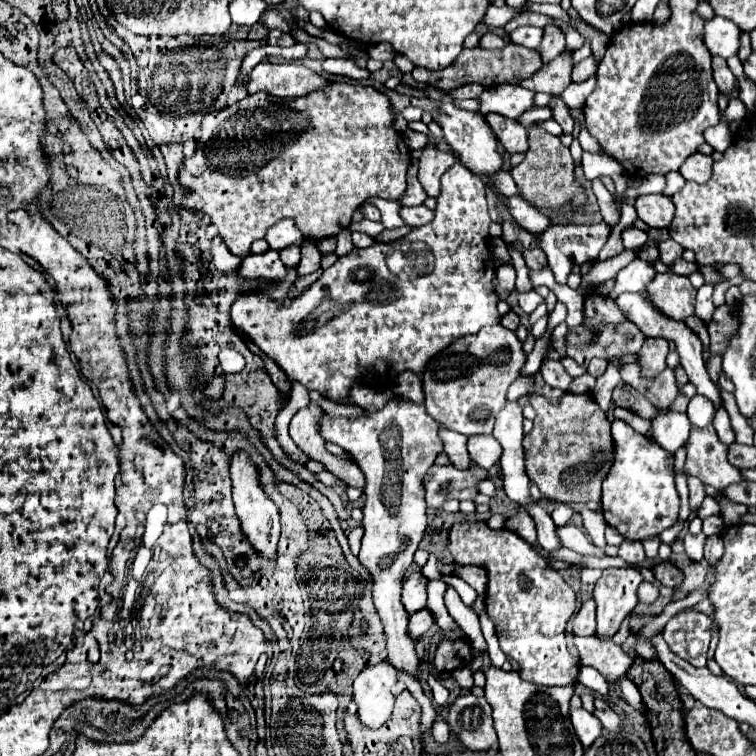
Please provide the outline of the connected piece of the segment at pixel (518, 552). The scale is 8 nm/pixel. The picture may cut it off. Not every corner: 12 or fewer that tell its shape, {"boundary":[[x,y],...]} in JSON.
{"boundary":[[453,524],[455,562],[485,566],[485,610],[521,678],[571,686],[571,586],[527,540]]}

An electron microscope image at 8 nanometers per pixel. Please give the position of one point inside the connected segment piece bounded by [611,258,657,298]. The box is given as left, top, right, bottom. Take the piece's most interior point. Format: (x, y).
(634, 277)

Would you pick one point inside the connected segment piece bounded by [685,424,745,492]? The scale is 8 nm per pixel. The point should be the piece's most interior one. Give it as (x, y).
(706, 455)

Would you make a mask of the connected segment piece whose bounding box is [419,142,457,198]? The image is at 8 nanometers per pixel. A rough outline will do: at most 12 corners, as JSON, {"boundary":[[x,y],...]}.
{"boundary":[[427,144],[419,158],[419,182],[439,196],[439,180],[457,162],[453,152]]}

